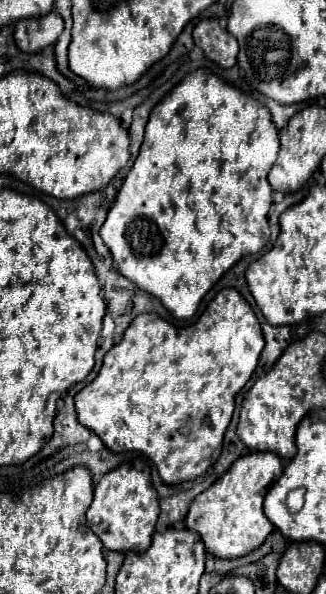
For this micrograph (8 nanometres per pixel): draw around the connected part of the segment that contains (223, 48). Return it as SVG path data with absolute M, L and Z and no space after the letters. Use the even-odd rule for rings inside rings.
M218 17L200 19L194 27L194 43L204 51L204 55L218 63L220 67L234 67L238 41L220 25Z

